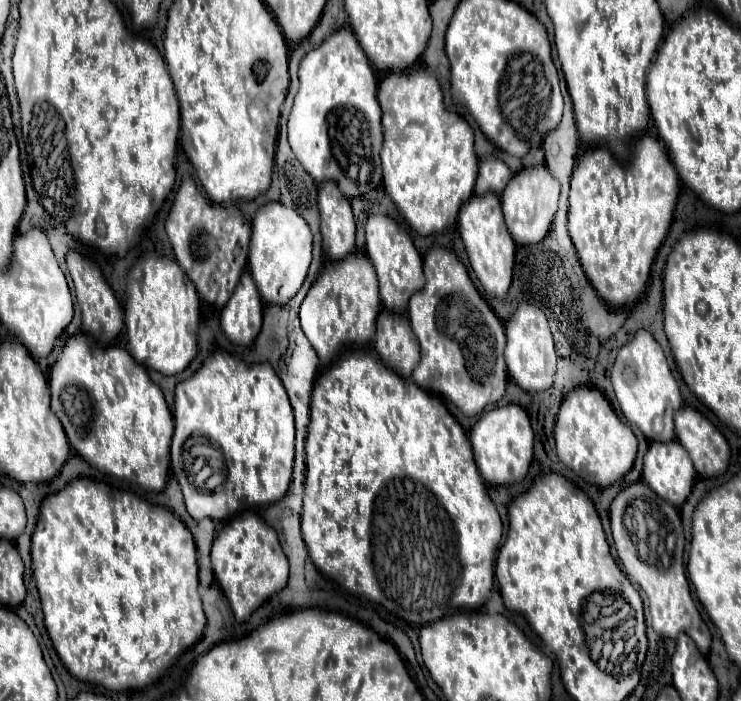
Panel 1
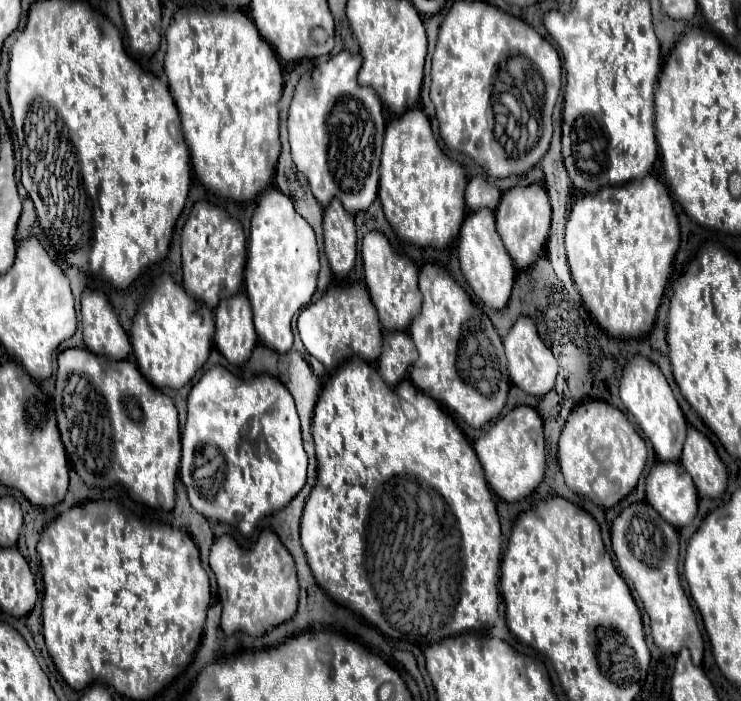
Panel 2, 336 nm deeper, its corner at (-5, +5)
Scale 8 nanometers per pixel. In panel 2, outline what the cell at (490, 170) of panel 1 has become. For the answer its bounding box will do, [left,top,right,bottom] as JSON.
[466,176,502,212]

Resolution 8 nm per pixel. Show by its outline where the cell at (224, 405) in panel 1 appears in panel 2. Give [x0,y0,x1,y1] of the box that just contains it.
[180,366,308,536]

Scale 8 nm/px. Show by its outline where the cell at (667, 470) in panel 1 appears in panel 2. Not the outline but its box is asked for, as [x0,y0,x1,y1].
[646,462,698,528]

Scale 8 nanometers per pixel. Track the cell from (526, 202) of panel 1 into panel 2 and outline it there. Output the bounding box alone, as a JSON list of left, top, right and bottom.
[496,184,550,270]

